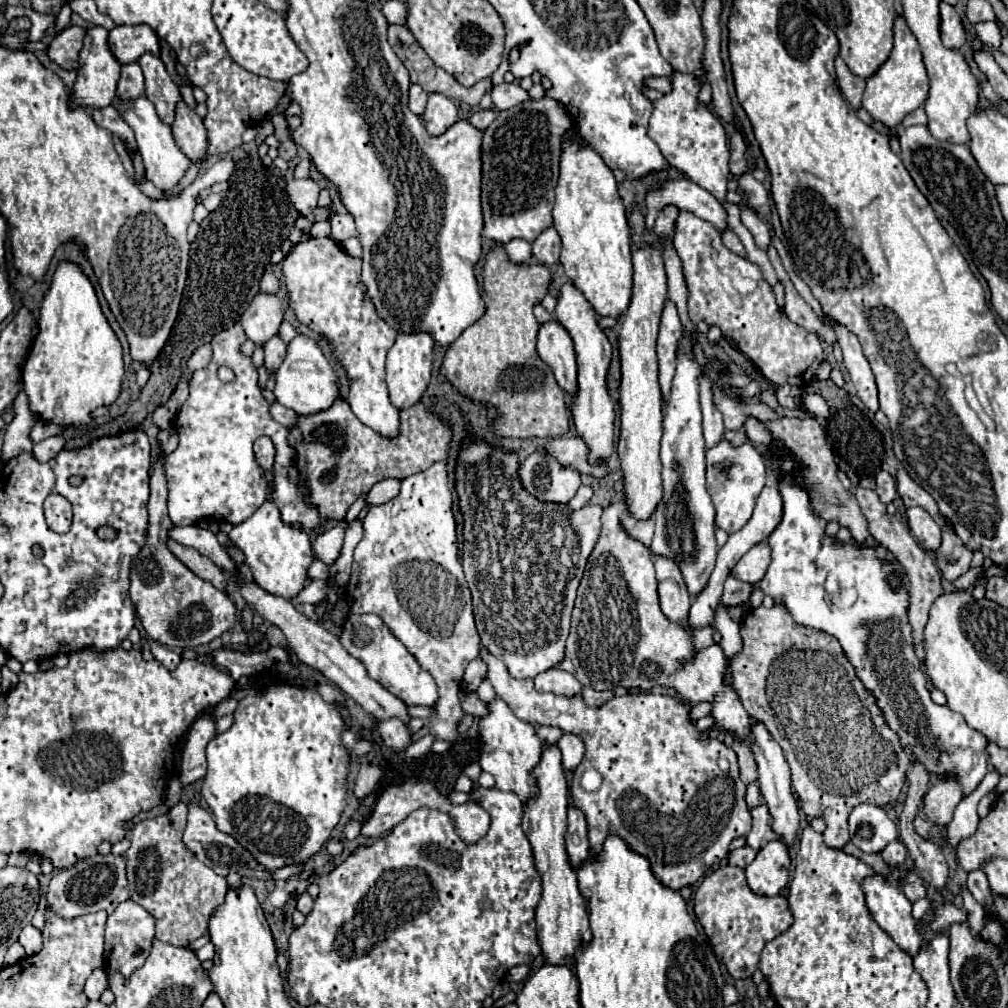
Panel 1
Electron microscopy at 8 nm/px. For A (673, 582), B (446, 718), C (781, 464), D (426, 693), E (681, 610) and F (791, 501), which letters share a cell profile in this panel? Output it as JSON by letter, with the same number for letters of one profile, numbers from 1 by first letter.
{"A":1,"B":2,"C":3,"D":4,"E":1,"F":3}

